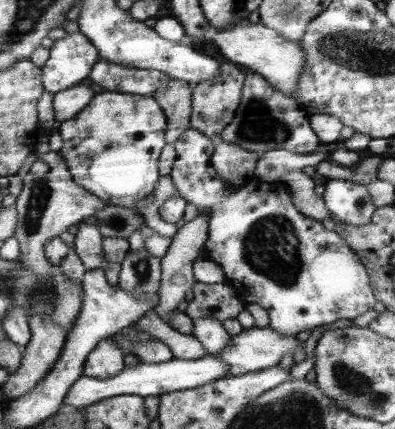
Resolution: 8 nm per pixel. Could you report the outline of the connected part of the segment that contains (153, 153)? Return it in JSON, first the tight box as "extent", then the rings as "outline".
{"extent":[59,91,167,215],"outline":[[[105,91],[98,93],[76,118],[64,121],[59,128],[63,136],[61,154],[74,181],[94,196],[102,198],[108,206],[126,208],[140,215],[139,202],[148,198],[158,184],[159,155],[166,145],[167,119],[159,103],[153,97]]]}

